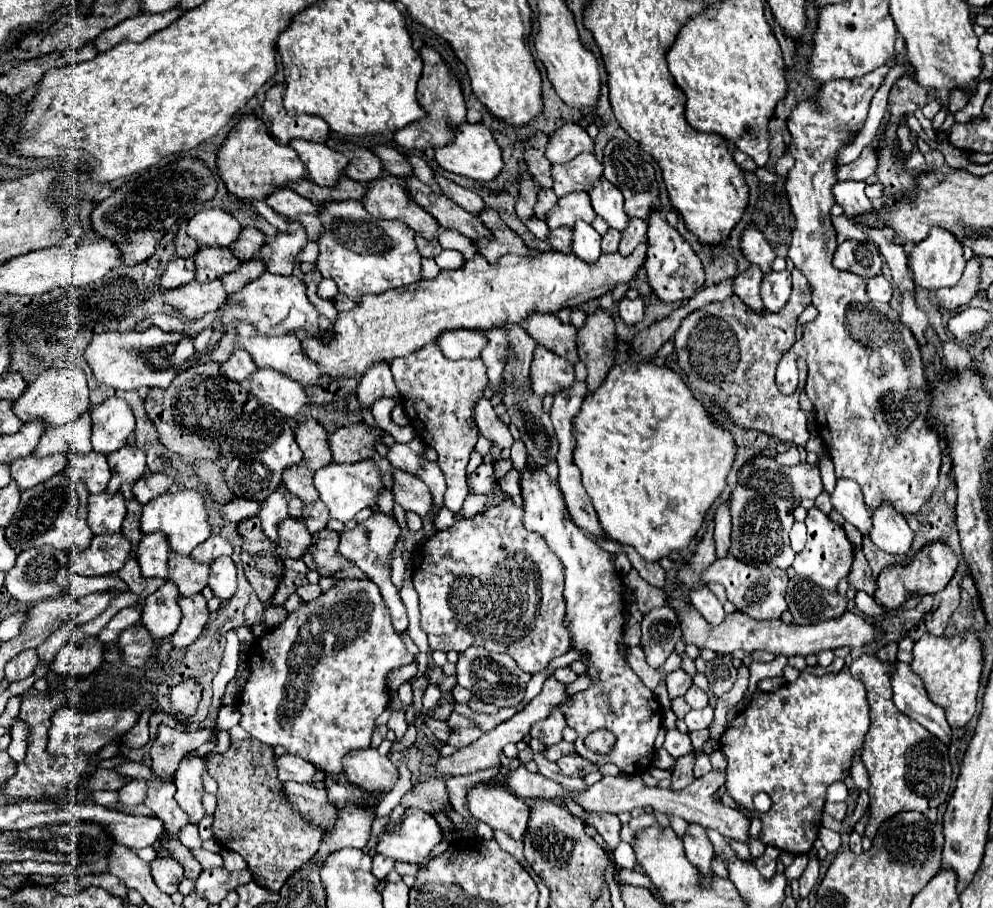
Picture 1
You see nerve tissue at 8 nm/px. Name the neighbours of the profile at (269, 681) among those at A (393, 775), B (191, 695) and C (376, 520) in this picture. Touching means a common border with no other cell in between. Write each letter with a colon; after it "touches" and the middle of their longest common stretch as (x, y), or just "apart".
A: touches (349, 753)
B: apart
C: touches (384, 604)

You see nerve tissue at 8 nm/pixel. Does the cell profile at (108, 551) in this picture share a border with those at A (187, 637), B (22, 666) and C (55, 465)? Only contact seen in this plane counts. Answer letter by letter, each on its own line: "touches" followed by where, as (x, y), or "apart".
A: apart
B: apart
C: apart

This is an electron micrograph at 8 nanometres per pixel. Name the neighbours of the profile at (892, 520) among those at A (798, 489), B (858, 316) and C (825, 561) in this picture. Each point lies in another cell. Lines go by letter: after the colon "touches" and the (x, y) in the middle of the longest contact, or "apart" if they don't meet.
A: apart
B: touches (892, 506)
C: apart

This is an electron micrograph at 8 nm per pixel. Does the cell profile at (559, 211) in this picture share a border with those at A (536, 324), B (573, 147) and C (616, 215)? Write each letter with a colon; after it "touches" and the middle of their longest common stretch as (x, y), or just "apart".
A: apart
B: apart
C: touches (591, 204)

